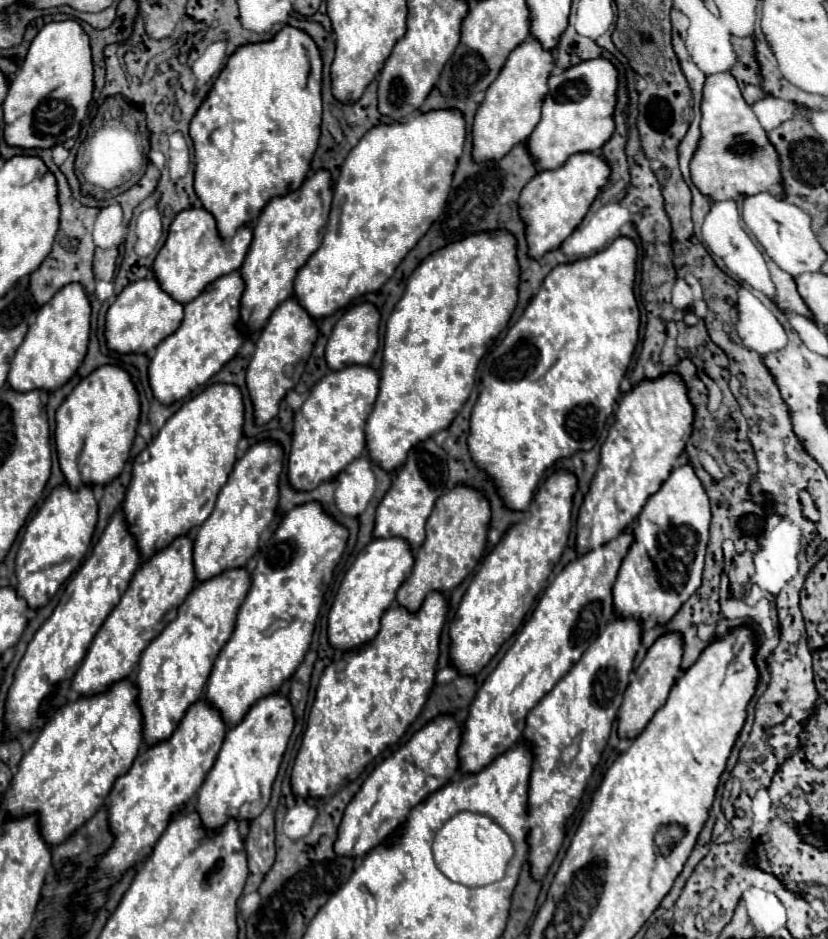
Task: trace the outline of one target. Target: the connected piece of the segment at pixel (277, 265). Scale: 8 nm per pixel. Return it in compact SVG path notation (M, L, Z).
M321 168L313 172L299 190L275 196L263 208L253 228L251 248L241 266L241 276L245 280L245 292L241 298L241 328L245 334L261 330L279 302L293 294L293 278L297 270L309 260L309 254L321 246L321 234L325 234L333 200L331 186L333 182L329 170Z

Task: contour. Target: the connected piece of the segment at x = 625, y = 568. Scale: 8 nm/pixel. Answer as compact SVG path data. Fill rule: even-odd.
M683 462L679 468L675 468L669 474L669 478L661 484L659 492L655 492L647 500L647 504L643 506L637 518L637 524L633 528L635 542L621 564L617 582L613 586L613 604L617 614L625 618L637 618L641 622L647 622L649 618L657 622L667 622L681 608L681 604L701 584L703 558L705 558L705 548L709 538L709 520L711 520L711 510L709 510L707 492L701 480L697 478L693 466L689 462Z

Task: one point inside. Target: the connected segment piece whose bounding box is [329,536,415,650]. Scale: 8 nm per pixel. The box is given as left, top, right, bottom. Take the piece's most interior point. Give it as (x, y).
(368, 589)

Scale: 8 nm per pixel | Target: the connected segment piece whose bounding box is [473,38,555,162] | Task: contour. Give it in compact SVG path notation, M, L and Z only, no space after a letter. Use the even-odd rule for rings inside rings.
M527 38L509 54L501 74L489 86L473 120L473 158L503 158L517 142L525 142L541 120L541 106L549 92L547 80L555 68L553 50L545 50L537 38Z

